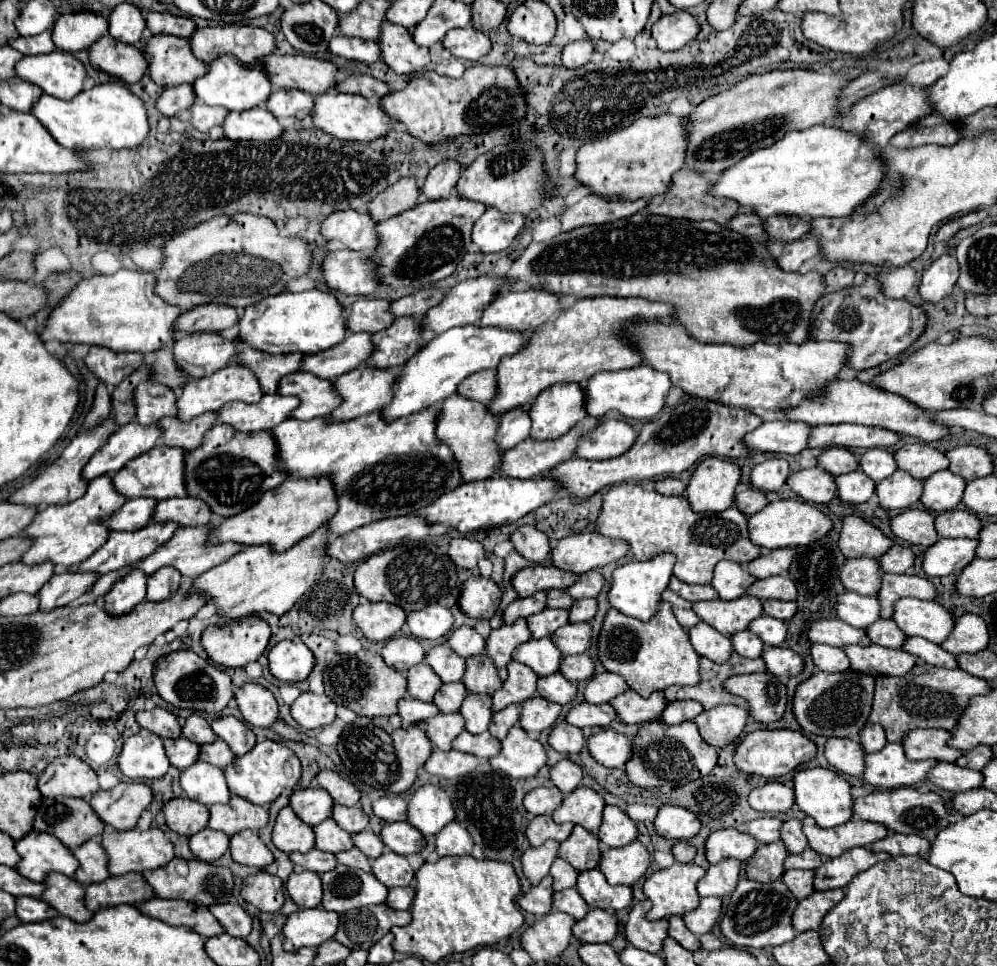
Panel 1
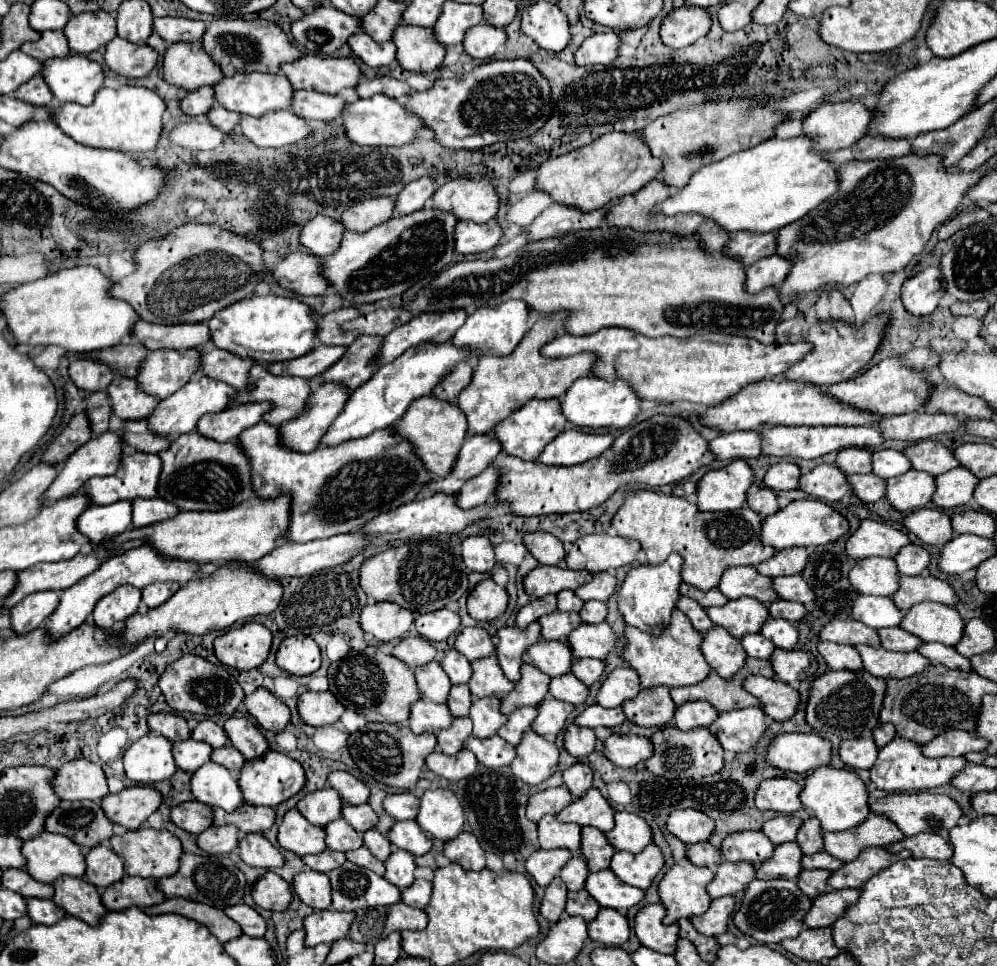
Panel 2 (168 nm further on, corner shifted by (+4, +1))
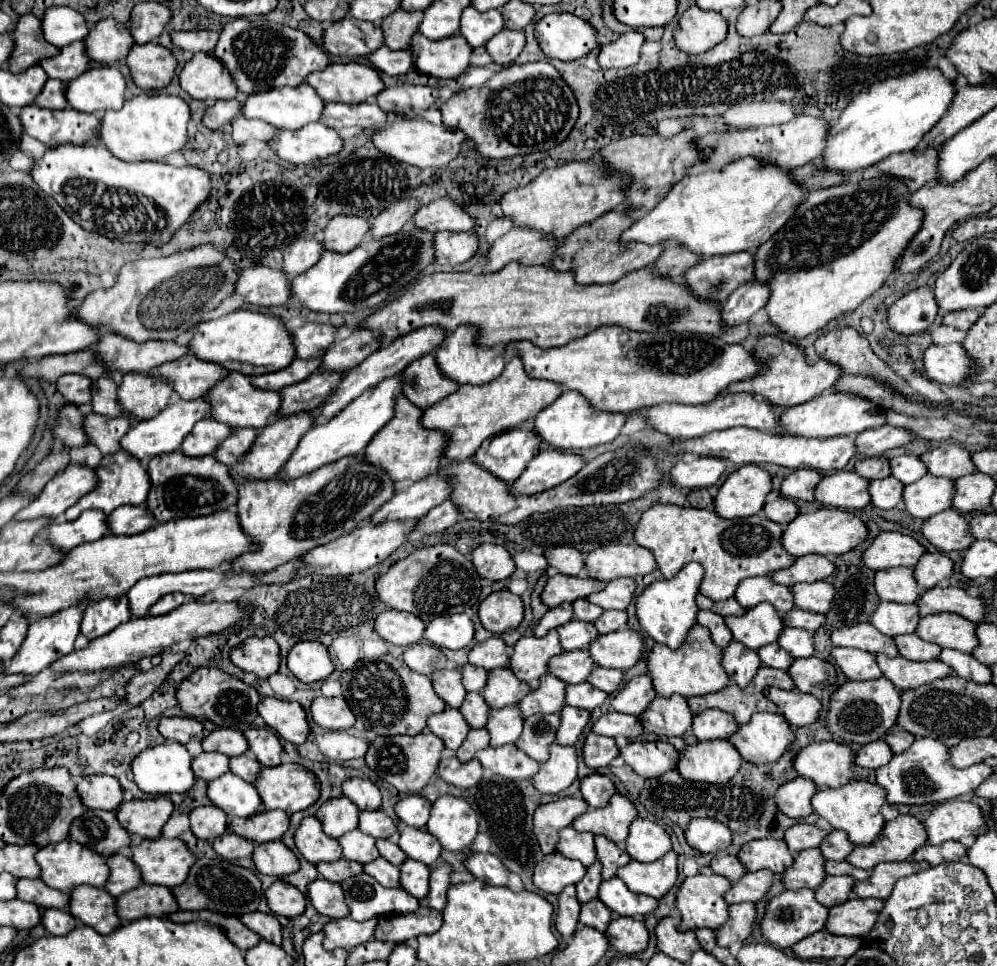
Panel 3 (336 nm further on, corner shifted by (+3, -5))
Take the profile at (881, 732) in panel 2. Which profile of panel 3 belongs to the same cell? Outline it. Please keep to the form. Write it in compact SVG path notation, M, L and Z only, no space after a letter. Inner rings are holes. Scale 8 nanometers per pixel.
M893 726L893 728L889 730L889 734L885 736L885 742L887 742L889 748L893 750L893 754L899 754L899 752L907 750L913 740L915 740L915 736L909 734L909 732L905 732L905 730L901 730L899 726Z

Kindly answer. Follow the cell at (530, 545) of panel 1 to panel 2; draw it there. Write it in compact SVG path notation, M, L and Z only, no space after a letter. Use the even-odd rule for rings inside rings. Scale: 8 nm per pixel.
M532 532L524 538L524 544L526 544L528 552L540 564L548 564L548 566L564 564L566 550L564 550L564 544L560 540L556 540L556 536L548 536L546 532L538 532L538 534Z

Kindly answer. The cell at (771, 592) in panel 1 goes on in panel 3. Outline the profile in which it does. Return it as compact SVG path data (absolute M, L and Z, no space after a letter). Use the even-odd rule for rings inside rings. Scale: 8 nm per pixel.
M807 582L807 584L795 584L791 588L793 602L799 608L805 608L809 612L825 614L829 610L829 604L833 600L833 586L829 582Z

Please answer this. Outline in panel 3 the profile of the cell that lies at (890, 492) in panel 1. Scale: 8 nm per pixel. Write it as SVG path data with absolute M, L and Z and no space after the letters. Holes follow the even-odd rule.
M925 474L925 478L903 488L903 504L913 518L927 520L933 514L951 508L953 492L953 480Z

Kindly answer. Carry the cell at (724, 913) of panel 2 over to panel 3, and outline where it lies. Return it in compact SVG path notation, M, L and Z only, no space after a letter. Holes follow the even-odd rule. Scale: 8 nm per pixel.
M751 902L731 904L729 922L725 922L725 926L721 926L721 930L715 930L717 944L727 948L733 942L741 942L751 934L753 926L755 926L755 904L751 904Z

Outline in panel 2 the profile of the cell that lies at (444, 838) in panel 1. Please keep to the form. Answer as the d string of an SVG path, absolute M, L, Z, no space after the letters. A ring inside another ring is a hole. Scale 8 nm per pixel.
M462 832L460 840L452 840L452 844L446 844L444 854L450 862L456 862L466 870L484 870L486 868L484 850L478 844L476 836L472 836L470 832Z

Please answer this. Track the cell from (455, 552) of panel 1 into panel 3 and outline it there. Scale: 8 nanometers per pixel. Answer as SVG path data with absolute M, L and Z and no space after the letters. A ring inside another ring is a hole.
M479 544L473 552L473 566L481 578L491 582L505 580L515 572L515 564L509 552L497 544Z

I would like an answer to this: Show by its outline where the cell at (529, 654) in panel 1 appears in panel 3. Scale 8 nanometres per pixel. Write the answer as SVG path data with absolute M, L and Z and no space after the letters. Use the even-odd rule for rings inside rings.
M587 650L561 652L561 654L557 654L557 658L549 660L549 672L567 684L585 682L587 676L591 674L593 666L595 666L595 662L591 660Z

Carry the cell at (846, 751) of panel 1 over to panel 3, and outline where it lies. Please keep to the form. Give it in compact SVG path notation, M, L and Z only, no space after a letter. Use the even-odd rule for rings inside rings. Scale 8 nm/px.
M875 740L875 742L865 744L859 752L855 752L855 766L877 770L877 768L885 766L891 760L891 756L893 756L893 752L889 750L889 746L881 740Z

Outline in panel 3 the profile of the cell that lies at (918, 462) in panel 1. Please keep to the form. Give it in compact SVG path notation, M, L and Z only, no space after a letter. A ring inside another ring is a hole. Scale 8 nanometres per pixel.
M943 444L939 448L933 448L925 452L921 460L925 462L929 474L951 480L957 480L975 470L975 464L971 462L971 454L957 444Z

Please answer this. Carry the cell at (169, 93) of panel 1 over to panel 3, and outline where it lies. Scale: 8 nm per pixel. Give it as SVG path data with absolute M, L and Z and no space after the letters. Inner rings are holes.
M237 98L217 100L207 108L207 112L203 112L203 124L211 130L217 130L223 124L229 124L237 114L241 114L241 102Z

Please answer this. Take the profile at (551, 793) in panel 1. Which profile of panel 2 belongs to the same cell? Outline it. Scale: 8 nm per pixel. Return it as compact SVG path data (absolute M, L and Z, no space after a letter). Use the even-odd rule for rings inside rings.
M558 786L558 788L548 788L544 792L538 792L534 796L530 796L528 800L528 820L532 822L540 822L542 816L546 814L558 814L562 812L568 804L572 804L572 794L566 786Z

